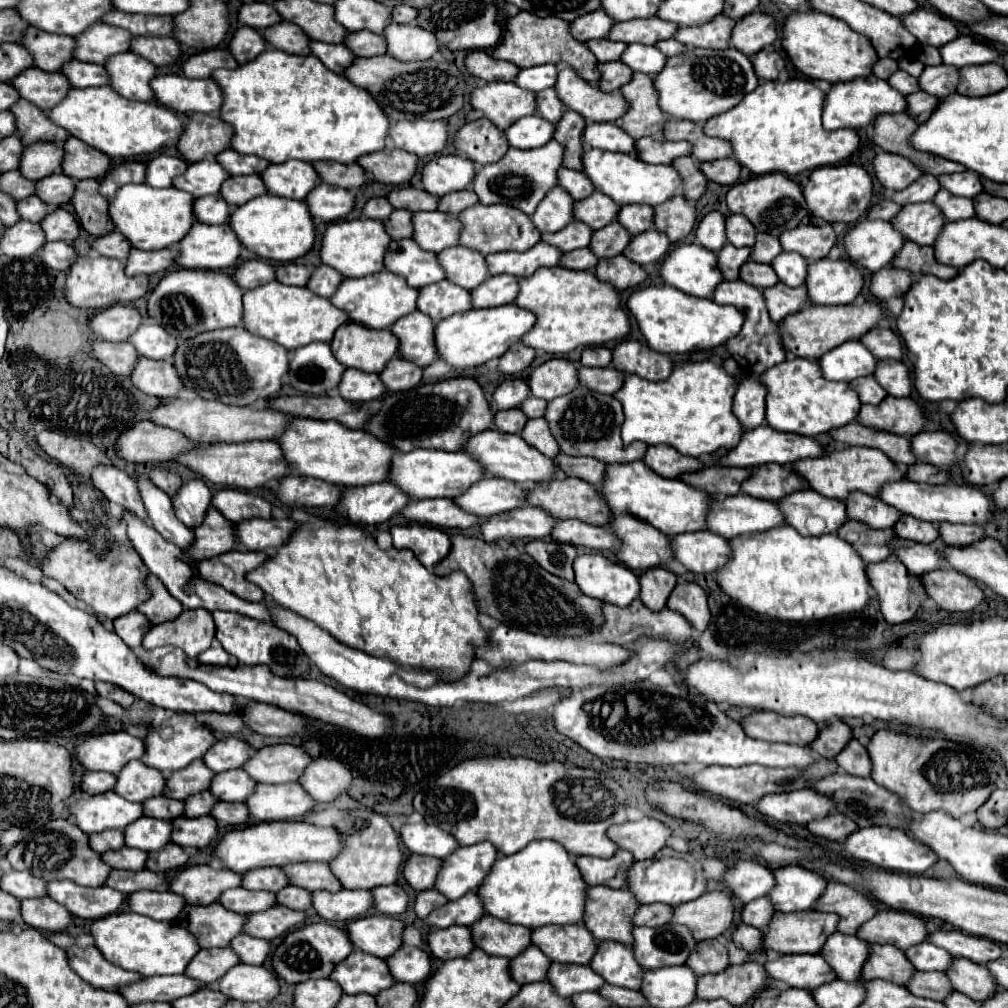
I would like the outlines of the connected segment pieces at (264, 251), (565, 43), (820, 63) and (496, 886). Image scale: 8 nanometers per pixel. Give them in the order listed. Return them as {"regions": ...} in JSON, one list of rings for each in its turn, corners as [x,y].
{"regions":[[[[270,193],[254,197],[246,205],[236,207],[228,217],[228,225],[244,249],[272,261],[294,261],[302,257],[314,243],[314,223],[306,209],[306,203]]],[[[520,11],[514,17],[508,17],[502,41],[494,47],[492,57],[510,61],[510,63],[518,65],[520,69],[534,67],[534,65],[546,65],[546,63],[554,63],[554,65],[566,63],[588,83],[596,83],[600,79],[600,75],[596,71],[598,59],[594,57],[594,53],[588,51],[588,47],[584,43],[576,41],[568,31],[568,23],[558,17],[542,19],[542,17],[534,17],[526,11]]],[[[812,9],[790,13],[786,17],[782,27],[782,47],[800,73],[810,79],[826,79],[830,83],[870,75],[872,65],[878,61],[874,47],[870,45],[870,41],[866,41],[864,35],[852,31],[844,21],[838,21],[836,17]]],[[[530,841],[526,849],[514,855],[498,857],[486,881],[476,889],[486,913],[506,923],[524,925],[528,929],[542,925],[572,925],[580,923],[584,915],[586,883],[582,881],[574,857],[556,841]]]]}

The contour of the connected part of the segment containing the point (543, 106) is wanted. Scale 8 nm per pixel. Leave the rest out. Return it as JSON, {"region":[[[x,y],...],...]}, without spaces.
{"region":[[[552,87],[536,93],[536,115],[554,123],[562,117],[562,113],[564,113],[564,105],[560,103],[560,99]]]}

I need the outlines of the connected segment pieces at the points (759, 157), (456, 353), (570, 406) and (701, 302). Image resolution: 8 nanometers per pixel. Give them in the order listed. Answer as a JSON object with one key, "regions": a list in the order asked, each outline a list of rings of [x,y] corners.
{"regions":[[[[790,79],[786,83],[766,81],[748,93],[738,107],[706,121],[704,133],[708,137],[730,141],[732,157],[754,175],[798,175],[816,167],[836,165],[858,149],[860,139],[854,129],[826,131],[822,127],[822,103],[824,93],[810,80]]],[[[514,303],[492,309],[470,309],[470,313],[456,313],[454,317],[446,317],[446,321],[436,323],[434,347],[438,351],[438,357],[450,367],[470,369],[490,359],[502,357],[510,345],[518,343],[520,337],[532,329],[532,325],[534,313],[520,309]]],[[[578,385],[568,395],[548,401],[544,419],[548,421],[550,433],[554,433],[560,451],[566,455],[586,455],[604,463],[630,463],[642,459],[646,453],[646,443],[642,441],[634,441],[630,445],[622,443],[620,425],[624,421],[624,413],[622,405],[612,395],[602,395]]],[[[656,285],[634,291],[626,301],[628,311],[634,315],[640,333],[650,349],[658,353],[690,353],[724,345],[742,329],[742,313],[728,305],[718,305],[712,299],[690,297],[674,287]]]]}

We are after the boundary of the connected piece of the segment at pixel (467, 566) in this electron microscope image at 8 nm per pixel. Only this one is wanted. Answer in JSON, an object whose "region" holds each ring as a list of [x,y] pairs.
{"region":[[[454,535],[450,555],[436,565],[434,573],[444,577],[452,571],[462,571],[472,581],[480,609],[514,629],[560,637],[586,637],[602,629],[602,601],[586,597],[576,583],[550,575],[506,539],[486,543],[476,537]]]}

